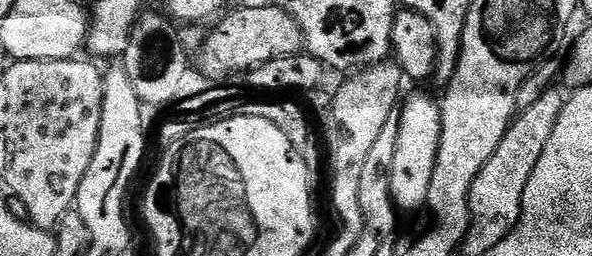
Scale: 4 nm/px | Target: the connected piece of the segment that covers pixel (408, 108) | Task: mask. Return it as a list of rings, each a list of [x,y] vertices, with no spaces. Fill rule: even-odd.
[[[426,93],[405,98],[398,113],[396,155],[392,155],[390,195],[399,210],[418,209],[426,205],[428,187],[432,187],[432,171],[436,171],[436,155],[440,151],[442,107]]]

